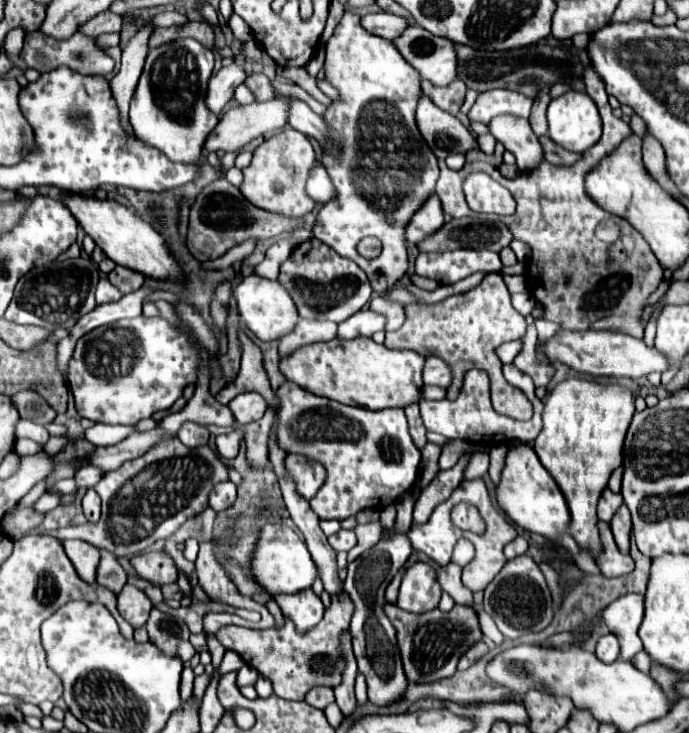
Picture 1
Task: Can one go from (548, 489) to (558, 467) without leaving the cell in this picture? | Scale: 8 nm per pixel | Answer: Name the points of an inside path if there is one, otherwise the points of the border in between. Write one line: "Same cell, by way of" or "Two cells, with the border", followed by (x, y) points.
Two cells, with the border (531, 445), (539, 461), (549, 471), (551, 477), (555, 479), (561, 493), (563, 493), (567, 500), (569, 513), (571, 514), (569, 523)

